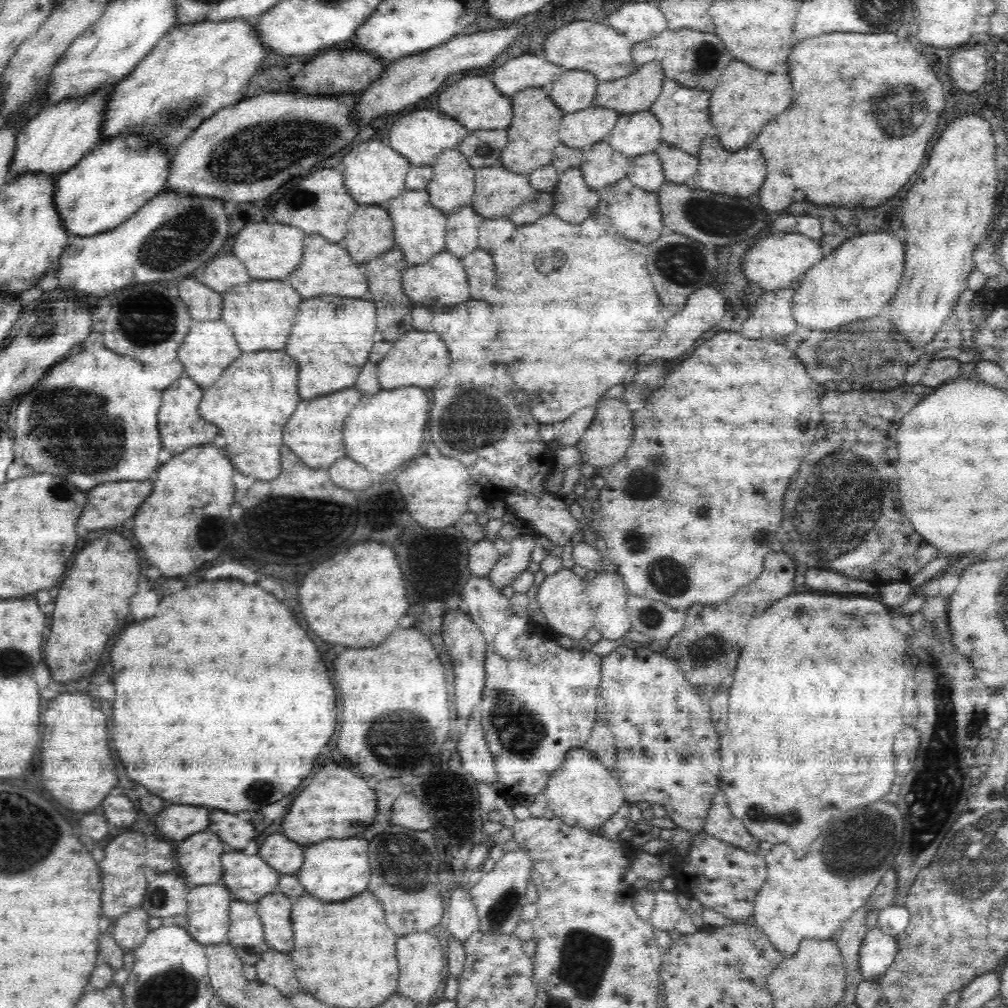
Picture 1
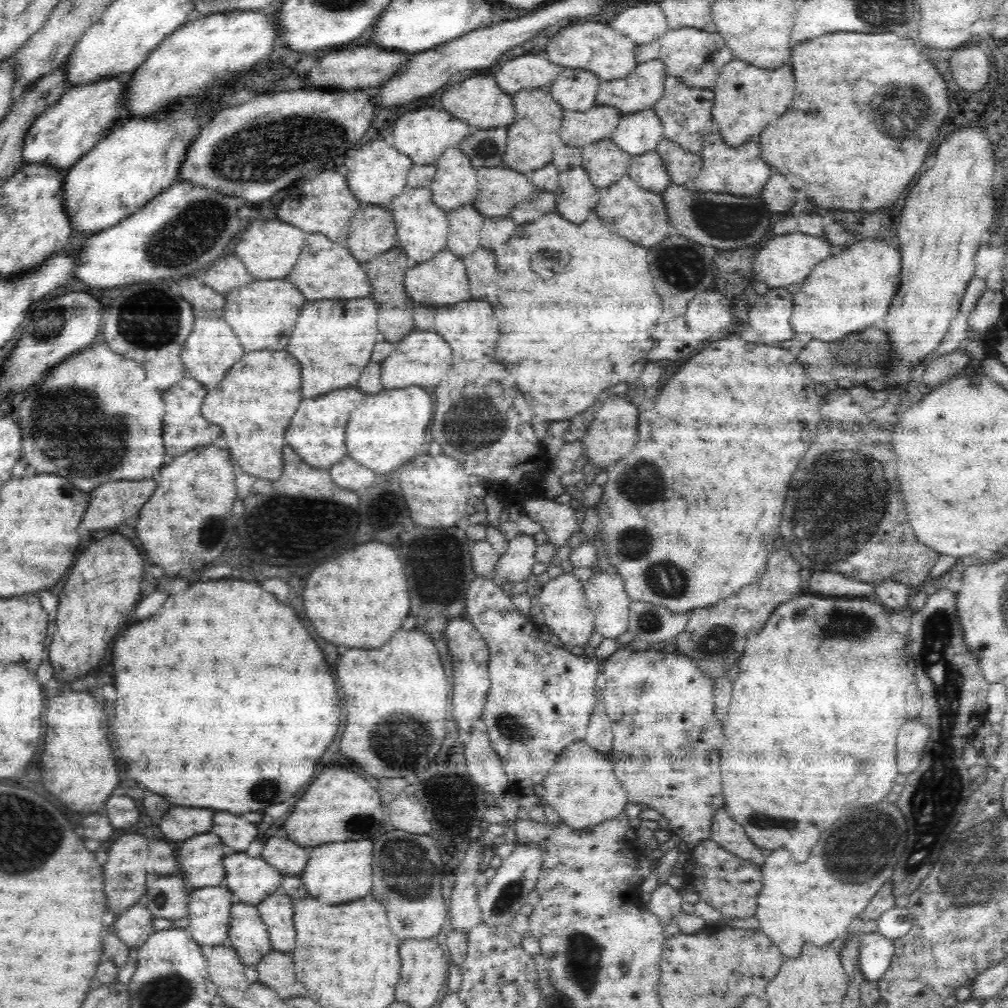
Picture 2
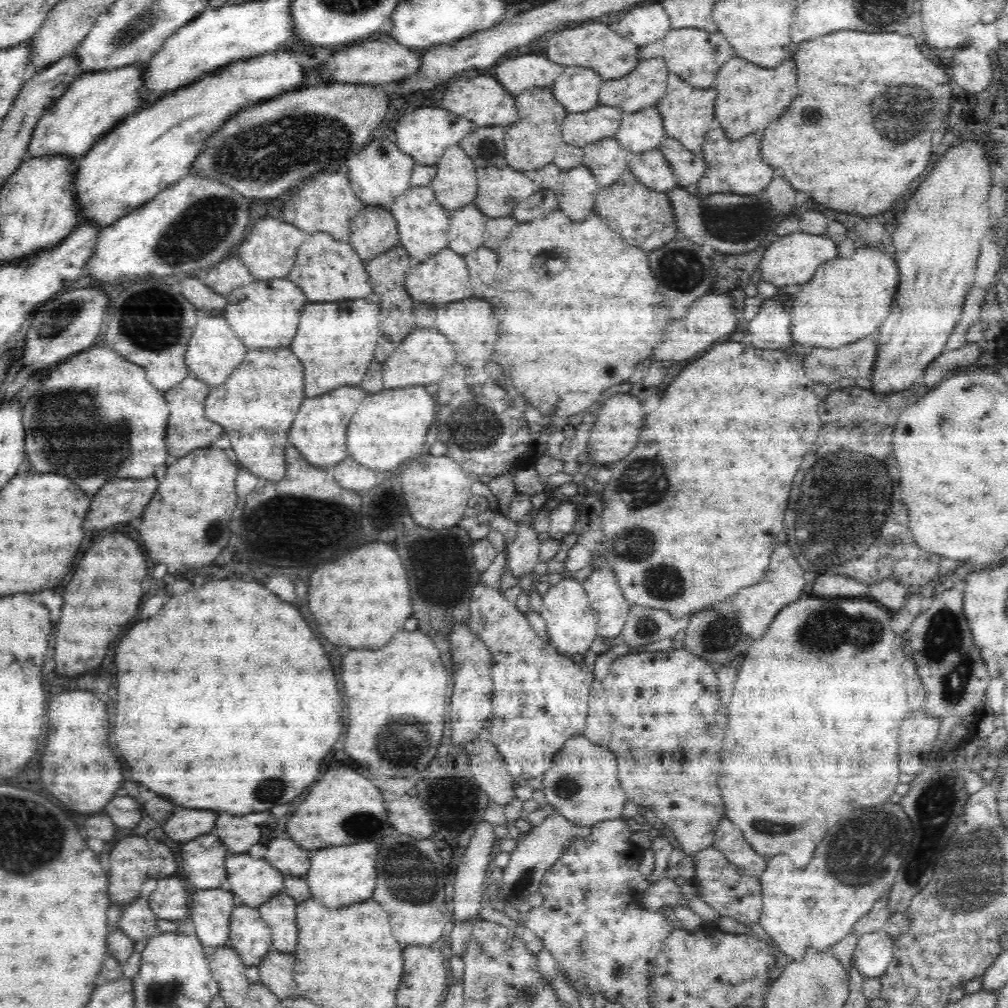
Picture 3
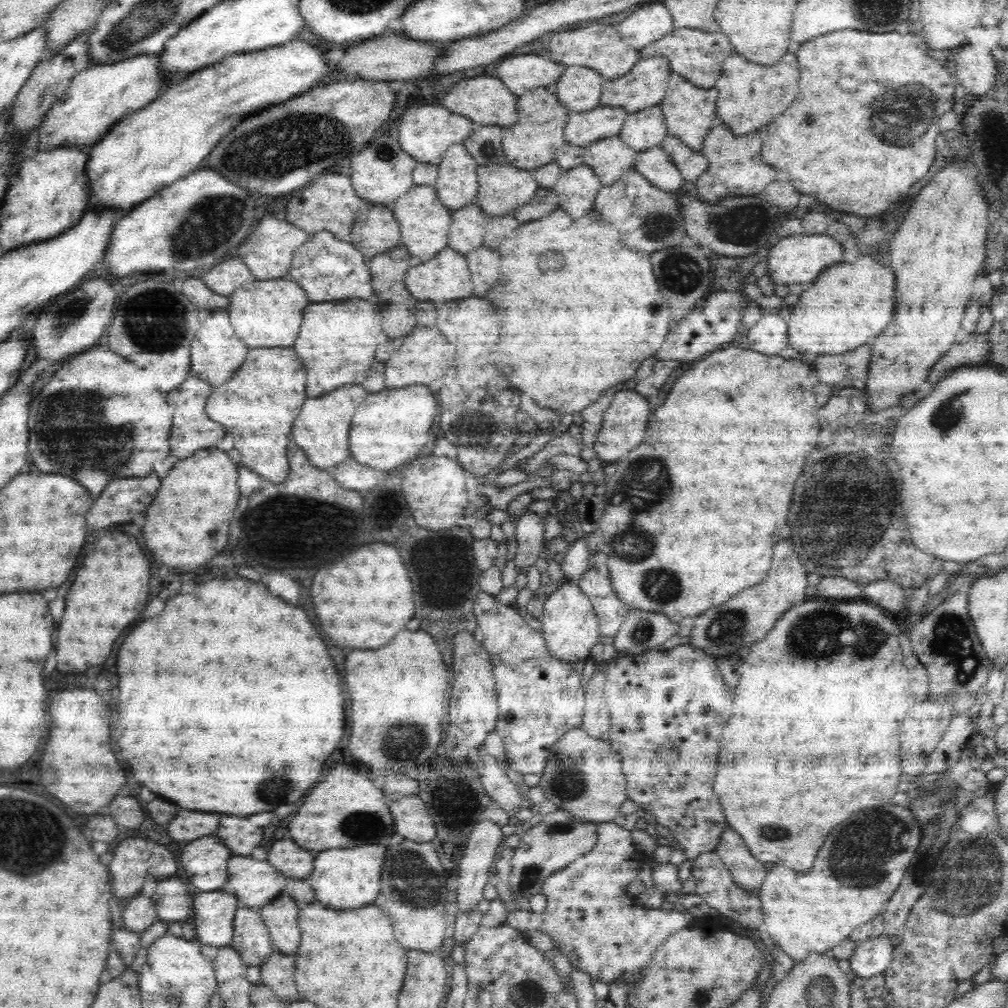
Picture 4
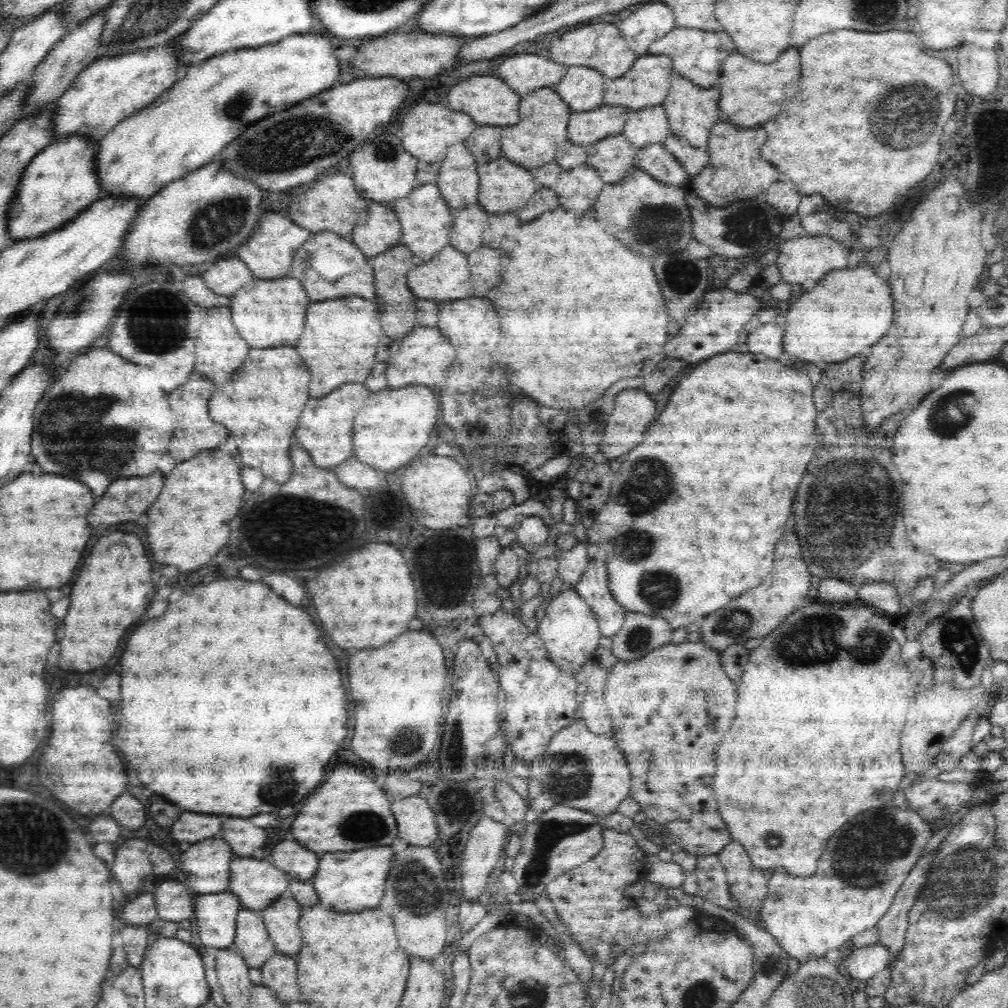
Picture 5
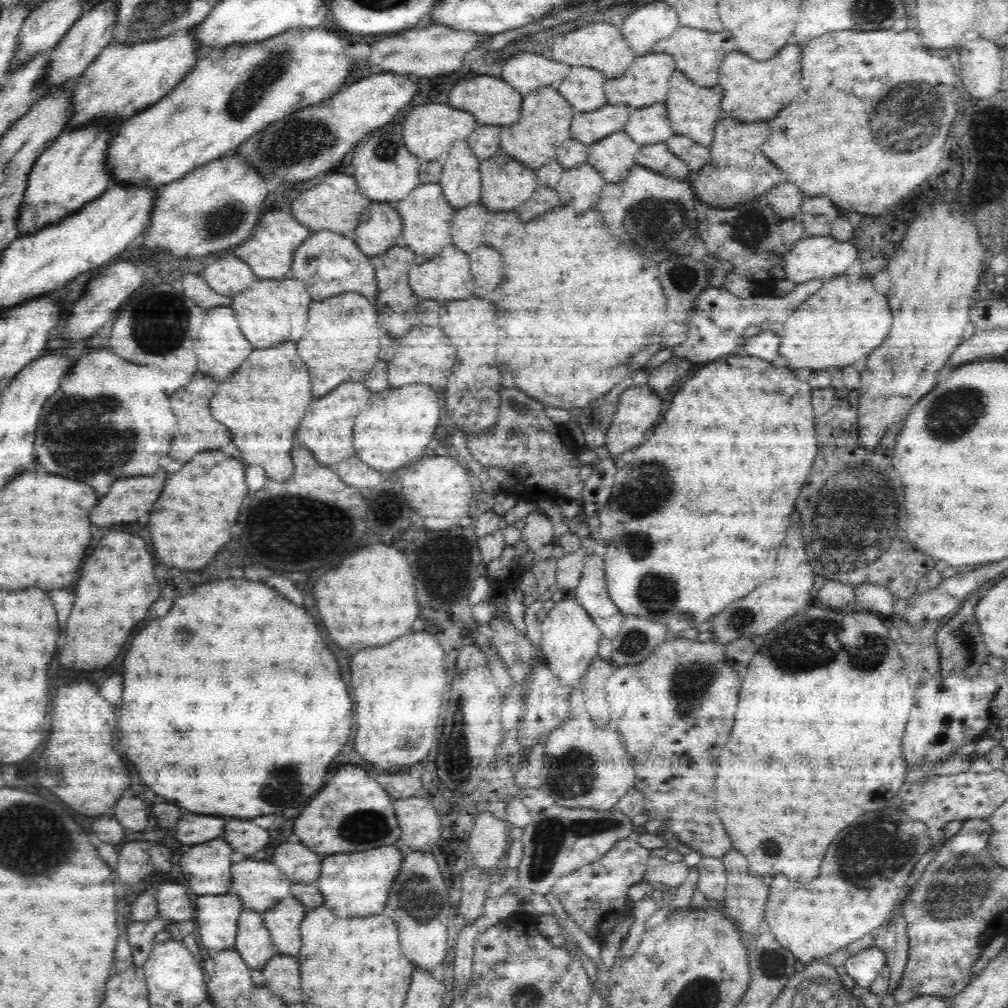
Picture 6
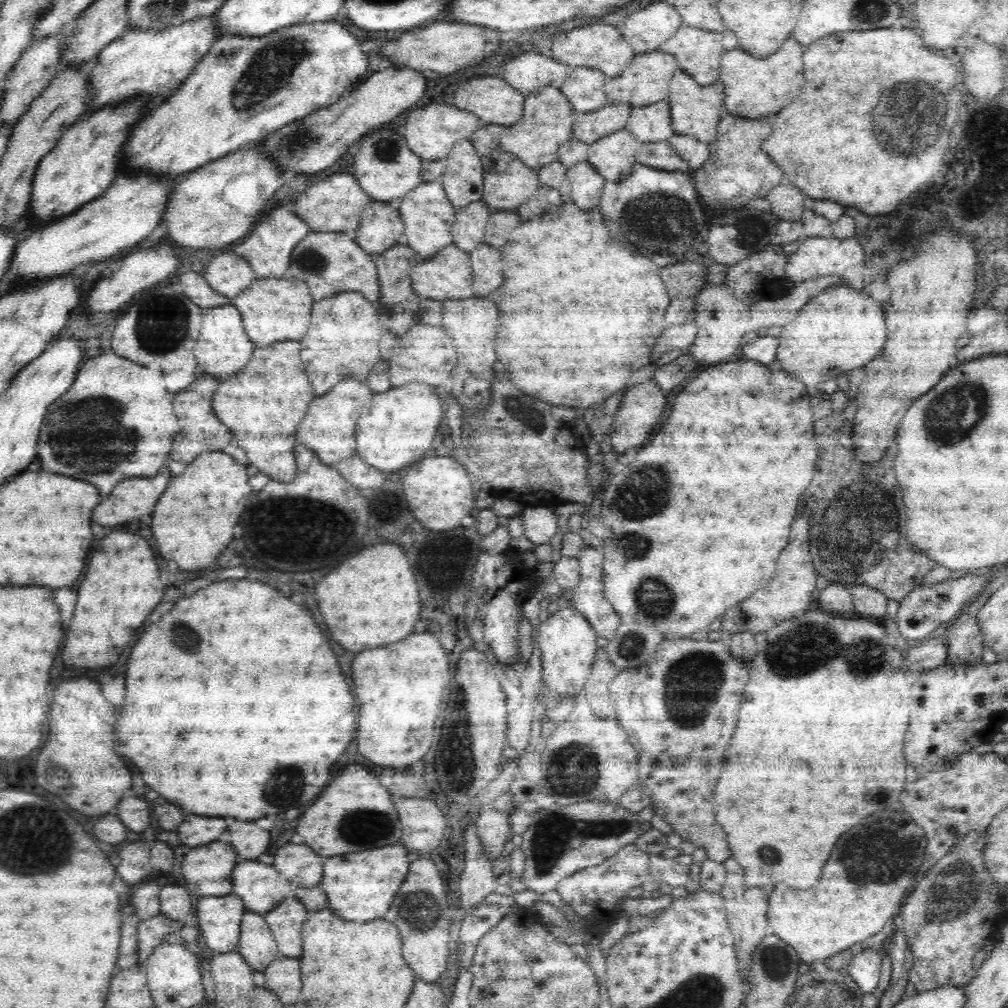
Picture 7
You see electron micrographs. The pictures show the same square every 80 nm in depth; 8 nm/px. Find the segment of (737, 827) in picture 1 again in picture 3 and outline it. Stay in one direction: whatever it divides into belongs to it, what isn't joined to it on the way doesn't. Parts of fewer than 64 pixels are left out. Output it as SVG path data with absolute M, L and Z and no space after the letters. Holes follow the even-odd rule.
M724 816L716 828L716 834L715 848L728 858L728 863L736 866L740 873L760 880L767 862L748 845L743 832Z

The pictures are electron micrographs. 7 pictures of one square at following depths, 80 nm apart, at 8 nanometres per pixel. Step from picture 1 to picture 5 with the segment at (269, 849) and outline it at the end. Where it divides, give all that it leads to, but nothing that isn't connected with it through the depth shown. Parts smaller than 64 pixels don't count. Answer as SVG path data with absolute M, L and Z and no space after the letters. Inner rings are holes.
M290 840L280 842L272 852L274 866L280 868L291 880L313 880L320 859L312 850L306 850L298 842Z

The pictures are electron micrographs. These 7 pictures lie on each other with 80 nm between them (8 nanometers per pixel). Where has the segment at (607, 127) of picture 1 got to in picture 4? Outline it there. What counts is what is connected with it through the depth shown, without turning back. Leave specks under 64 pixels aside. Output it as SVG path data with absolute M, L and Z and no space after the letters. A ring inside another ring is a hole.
M600 105L586 112L570 112L563 130L565 142L585 147L620 134L627 116L622 107Z

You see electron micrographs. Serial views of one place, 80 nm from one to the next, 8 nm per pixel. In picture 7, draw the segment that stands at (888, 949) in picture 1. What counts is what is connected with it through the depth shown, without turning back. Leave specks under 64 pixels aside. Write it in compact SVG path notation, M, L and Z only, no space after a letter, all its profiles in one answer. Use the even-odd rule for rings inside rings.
M876 948L863 950L839 970L842 978L850 975L863 993L876 993L880 979L881 955Z

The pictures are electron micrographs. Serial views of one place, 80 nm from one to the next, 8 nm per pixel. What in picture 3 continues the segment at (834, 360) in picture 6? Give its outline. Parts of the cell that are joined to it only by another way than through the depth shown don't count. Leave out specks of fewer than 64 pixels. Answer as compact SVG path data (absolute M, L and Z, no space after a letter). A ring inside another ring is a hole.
M864 246L850 257L828 260L788 303L792 340L802 346L830 349L876 332L890 314L898 285L899 272L890 248L884 251Z

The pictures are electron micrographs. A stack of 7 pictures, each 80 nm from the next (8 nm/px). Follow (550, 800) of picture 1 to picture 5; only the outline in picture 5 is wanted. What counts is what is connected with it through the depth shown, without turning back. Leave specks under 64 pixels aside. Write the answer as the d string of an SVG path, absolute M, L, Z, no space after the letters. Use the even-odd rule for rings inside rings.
M584 720L572 722L572 726L562 728L551 738L536 771L541 790L554 800L554 804L571 806L592 815L614 814L620 802L630 796L632 777L624 753L618 750L612 738L592 734Z

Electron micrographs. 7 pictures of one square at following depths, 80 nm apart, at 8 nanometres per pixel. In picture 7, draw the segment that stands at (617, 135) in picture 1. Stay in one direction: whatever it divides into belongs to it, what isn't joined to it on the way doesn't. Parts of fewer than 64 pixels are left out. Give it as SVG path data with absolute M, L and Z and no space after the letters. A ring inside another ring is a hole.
M667 99L643 107L634 107L625 129L641 143L666 141L676 134L672 126L670 103Z

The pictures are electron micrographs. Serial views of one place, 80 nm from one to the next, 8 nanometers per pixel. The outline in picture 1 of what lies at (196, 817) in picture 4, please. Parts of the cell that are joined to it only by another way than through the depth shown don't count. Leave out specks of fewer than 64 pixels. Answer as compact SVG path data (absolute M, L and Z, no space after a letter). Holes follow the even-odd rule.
M174 804L158 814L158 830L164 834L165 839L182 840L194 832L202 832L210 824L210 812L206 808Z

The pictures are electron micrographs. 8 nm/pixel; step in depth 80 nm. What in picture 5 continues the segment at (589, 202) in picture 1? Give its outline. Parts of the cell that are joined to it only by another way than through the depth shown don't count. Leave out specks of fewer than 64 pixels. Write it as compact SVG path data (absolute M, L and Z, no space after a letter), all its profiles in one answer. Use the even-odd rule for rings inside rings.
M585 164L564 170L552 188L558 195L560 207L582 217L594 208L604 185L598 171Z

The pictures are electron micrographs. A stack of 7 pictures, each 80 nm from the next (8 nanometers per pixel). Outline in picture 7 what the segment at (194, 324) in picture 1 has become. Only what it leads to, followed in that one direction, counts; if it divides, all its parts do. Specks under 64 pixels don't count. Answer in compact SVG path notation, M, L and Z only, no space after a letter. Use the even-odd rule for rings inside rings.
M233 304L205 309L203 318L202 332L200 332L198 344L194 348L198 368L202 368L206 374L212 374L218 378L228 378L248 364L248 360L254 352L254 344L246 336L240 311Z

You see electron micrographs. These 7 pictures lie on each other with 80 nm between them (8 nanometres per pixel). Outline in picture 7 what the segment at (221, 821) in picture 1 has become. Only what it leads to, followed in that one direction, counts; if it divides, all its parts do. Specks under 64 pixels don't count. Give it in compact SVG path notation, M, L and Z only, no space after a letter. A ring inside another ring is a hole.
M232 822L232 844L240 852L240 860L244 858L258 858L268 850L270 832L258 828L252 822Z

